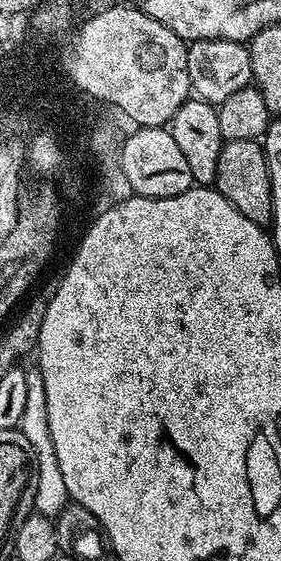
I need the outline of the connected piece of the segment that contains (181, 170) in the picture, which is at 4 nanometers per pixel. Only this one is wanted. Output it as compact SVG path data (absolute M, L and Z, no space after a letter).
M138 127L120 143L120 175L126 178L129 189L135 195L149 199L176 197L195 186L194 178L172 133L166 127Z

